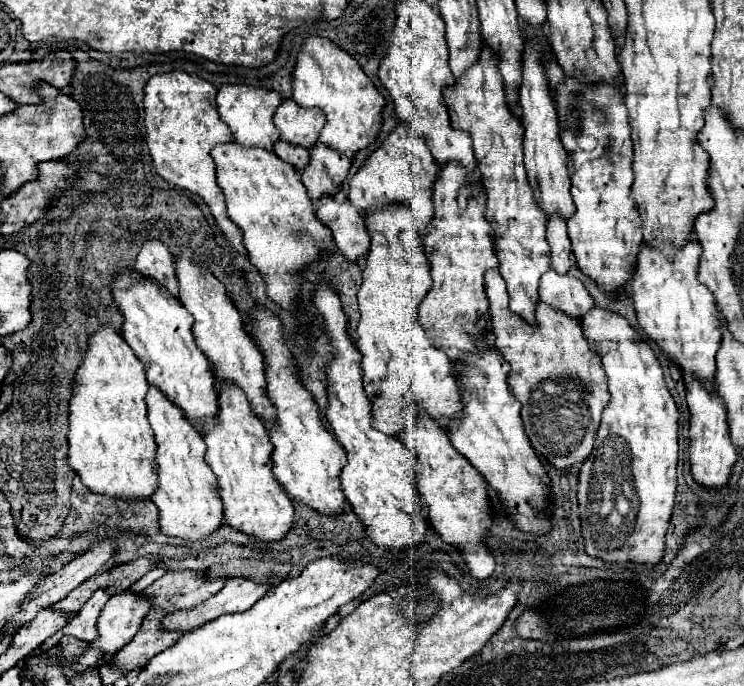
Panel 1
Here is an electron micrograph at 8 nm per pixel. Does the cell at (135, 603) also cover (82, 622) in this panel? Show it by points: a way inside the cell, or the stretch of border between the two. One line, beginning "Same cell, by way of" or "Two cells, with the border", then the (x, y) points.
Two cells, with the border (89, 643), (95, 640), (97, 636), (96, 622), (98, 616), (111, 597)

